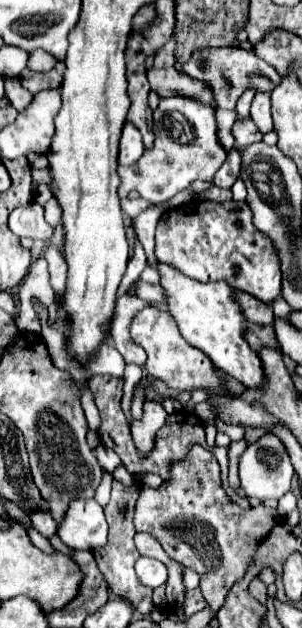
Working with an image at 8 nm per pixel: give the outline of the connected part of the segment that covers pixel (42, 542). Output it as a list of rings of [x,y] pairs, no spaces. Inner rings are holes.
[[[25,526],[25,530],[27,530],[27,534],[29,534],[29,538],[31,538],[31,542],[37,546],[37,548],[41,548],[41,550],[55,550],[51,544],[49,544],[49,540],[47,538],[43,538],[33,526]]]

